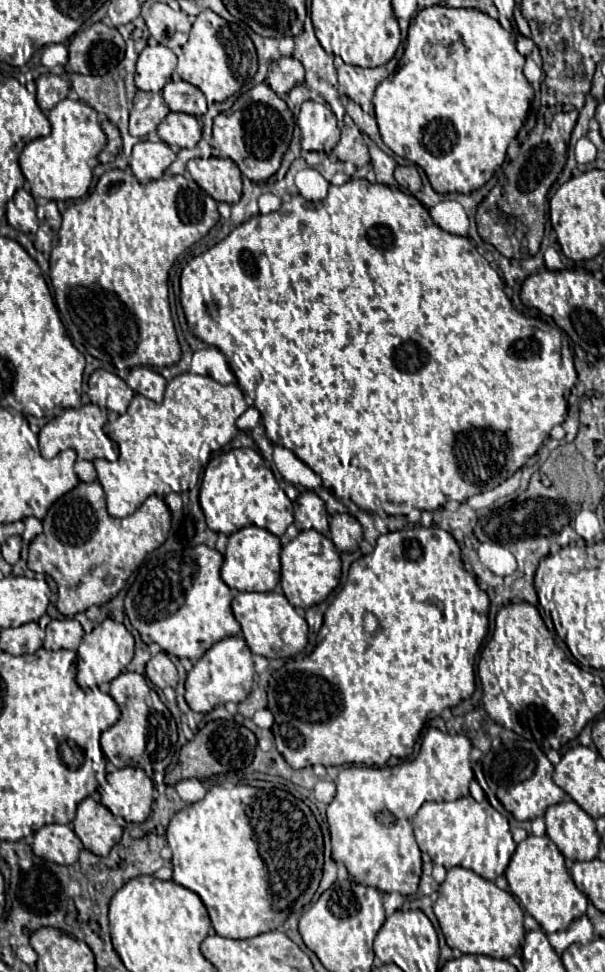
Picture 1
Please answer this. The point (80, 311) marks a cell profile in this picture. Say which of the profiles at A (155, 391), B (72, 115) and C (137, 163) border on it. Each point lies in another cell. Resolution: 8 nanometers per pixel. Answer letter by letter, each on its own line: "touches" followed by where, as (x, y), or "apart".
A: touches (140, 365)
B: touches (78, 199)
C: touches (142, 182)

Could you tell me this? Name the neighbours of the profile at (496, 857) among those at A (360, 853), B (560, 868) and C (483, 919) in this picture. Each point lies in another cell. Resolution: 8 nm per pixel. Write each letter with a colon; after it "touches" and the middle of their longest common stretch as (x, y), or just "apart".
A: touches (421, 806)
B: touches (509, 859)
C: touches (472, 871)

